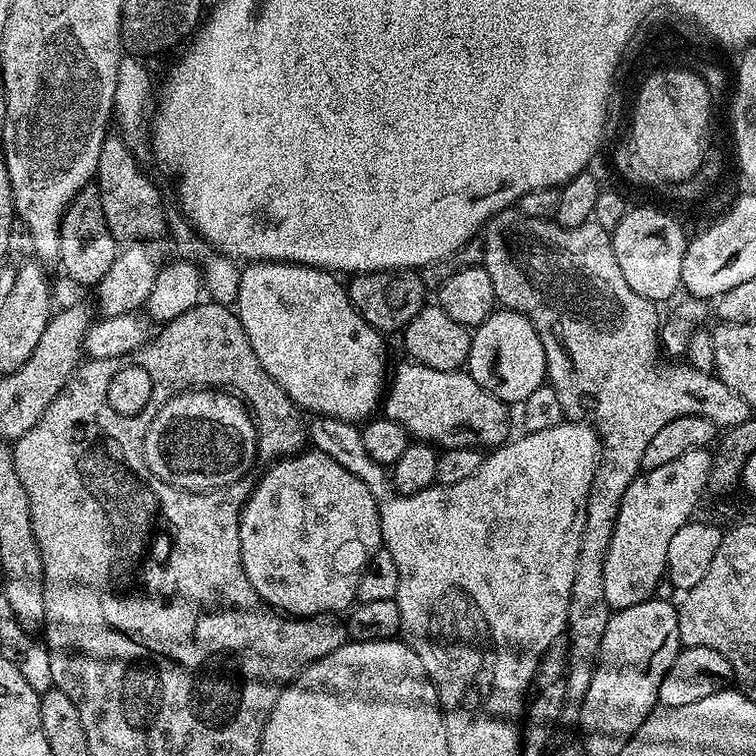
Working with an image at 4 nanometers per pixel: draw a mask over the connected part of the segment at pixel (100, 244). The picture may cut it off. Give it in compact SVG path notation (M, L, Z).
M87 186L68 203L60 223L58 250L59 267L64 267L65 274L76 284L95 286L106 274L106 270L114 266L118 241L114 238L114 234L110 234L110 226L106 226L106 214L102 214L99 188Z

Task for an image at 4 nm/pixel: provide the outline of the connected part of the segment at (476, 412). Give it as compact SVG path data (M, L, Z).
M407 363L398 365L396 373L395 368L391 373L382 396L382 412L384 408L383 415L405 428L413 441L431 444L440 450L491 450L509 439L507 405L480 387L466 370L430 370L430 366Z

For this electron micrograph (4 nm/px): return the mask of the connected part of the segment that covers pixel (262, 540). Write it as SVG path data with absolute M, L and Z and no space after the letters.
M301 450L295 456L275 461L269 468L272 469L260 481L258 479L255 481L248 501L240 511L240 553L242 554L242 566L246 570L246 578L250 578L250 586L254 586L256 593L271 608L289 616L321 616L327 612L340 614L351 609L356 600L356 587L360 581L362 570L370 562L373 554L382 546L378 498L366 486L366 482L362 482L362 478L350 474L350 470L346 470L346 466L338 466L338 462L334 462L334 458L315 450Z

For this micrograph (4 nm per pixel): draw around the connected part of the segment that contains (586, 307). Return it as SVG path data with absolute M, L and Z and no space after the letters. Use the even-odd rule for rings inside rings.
M513 206L511 208L503 208L501 212L489 218L488 223L482 229L482 239L484 241L484 262L482 267L486 270L486 274L490 274L490 283L494 286L497 305L500 308L509 308L512 312L517 312L526 318L530 318L534 330L538 330L538 338L542 338L542 350L546 354L546 366L548 367L546 373L547 383L551 384L554 394L558 394L558 402L562 402L562 410L565 417L572 422L587 421L587 423L595 428L597 436L600 437L602 455L600 466L596 470L596 477L590 490L586 526L584 527L583 534L580 535L578 566L574 566L574 586L570 586L570 606L568 607L568 626L566 629L569 638L568 668L564 675L566 698L569 705L578 706L586 698L586 690L590 690L590 678L594 678L594 670L600 657L602 634L606 634L606 626L610 622L614 611L606 602L606 581L602 578L606 571L606 550L610 546L610 538L614 534L614 522L618 514L618 506L622 502L622 494L626 494L626 486L630 486L630 482L634 482L634 478L640 475L642 471L642 454L646 450L650 438L654 438L654 434L658 434L658 430L662 430L662 426L666 426L666 422L674 422L674 418L682 418L683 416L701 416L716 425L717 429L727 430L738 426L742 422L746 422L750 418L750 409L746 398L742 398L742 394L734 394L734 390L730 390L730 386L726 386L726 382L722 382L719 376L703 372L702 370L694 370L692 365L687 362L668 362L672 364L663 364L662 361L656 360L656 348L658 352L658 349L661 347L661 313L656 313L657 305L653 301L642 298L642 294L634 294L634 290L630 290L630 285L626 283L622 269L618 266L618 258L614 258L614 246L612 245L609 229L598 226L594 222L589 222L582 226L574 226L573 228L563 228L561 224L557 224L552 220L526 218L526 214L522 214L519 207Z

